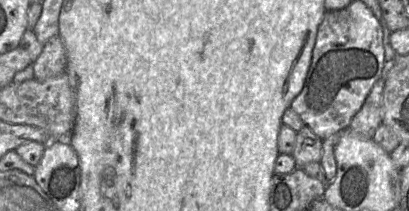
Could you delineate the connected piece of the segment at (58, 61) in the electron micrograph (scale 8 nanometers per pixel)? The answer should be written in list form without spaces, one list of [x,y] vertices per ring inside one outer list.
[[[56,35],[44,45],[40,56],[33,63],[34,79],[44,81],[57,77],[65,73],[66,63],[64,44],[59,35]]]

